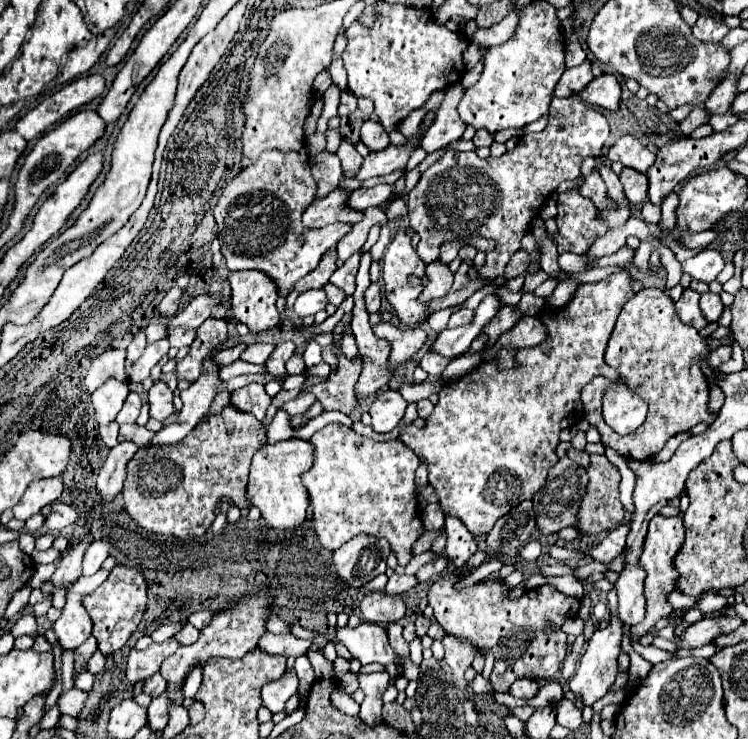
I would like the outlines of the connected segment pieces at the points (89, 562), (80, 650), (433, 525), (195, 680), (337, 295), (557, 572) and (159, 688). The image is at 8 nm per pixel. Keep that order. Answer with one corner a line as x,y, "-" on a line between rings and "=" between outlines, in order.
93,541
83,555
83,575
93,575
101,569
101,563
109,557
109,545
105,541
=
89,637
85,643
81,643
73,653
75,653
75,673
87,671
87,661
91,659
91,655
97,651
97,643
95,637
=
429,503
423,509
421,519
423,519
425,529
441,529
445,525
445,515
443,515
443,509
439,507
439,503
=
198,665
194,670
188,675
185,680
183,687
183,697
184,698
193,698
198,691
198,688
202,682
202,670
203,667
=
327,283
325,287
323,287
323,291
327,293
327,301
329,303
333,303
333,305
341,305
341,301
345,299
345,293
339,289
339,287
335,287
335,285
331,285
331,283
=
557,563
554,565
543,565
540,567
540,573
543,576
565,576
572,574
573,571
574,569
565,563
=
155,673
153,677
149,677
149,679
143,681
143,693
151,695
151,697
161,695
165,691
165,687
167,687
167,683
165,683
165,679
159,673

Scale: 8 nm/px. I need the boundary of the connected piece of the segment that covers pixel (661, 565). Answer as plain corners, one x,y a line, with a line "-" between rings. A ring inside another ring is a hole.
655,515
655,519
651,519
649,523
649,533
645,539
645,549
641,555
641,567
647,573
645,579
645,599
647,599
647,615
643,619
643,623
639,623
637,627
631,627
631,635
635,641
639,641
661,617
669,617
673,607
667,603
665,595
669,591
675,589
675,579
679,577
679,573
673,567
673,557
677,555
677,551
681,549
685,539
685,531
683,531
683,519
681,517
665,517
665,515

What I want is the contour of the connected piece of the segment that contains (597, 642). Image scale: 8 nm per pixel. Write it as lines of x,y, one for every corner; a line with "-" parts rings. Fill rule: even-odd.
611,617
609,625
605,629
597,629
593,633
593,637
589,639
589,645
579,661
579,667
575,671
575,675
571,677
569,681
569,687
571,691
577,695
583,695
583,703
585,705
593,705
597,699
601,699
609,687
613,685
615,681
615,675
619,671
619,665
617,665
617,657
621,655
621,639
623,639
623,621
619,617

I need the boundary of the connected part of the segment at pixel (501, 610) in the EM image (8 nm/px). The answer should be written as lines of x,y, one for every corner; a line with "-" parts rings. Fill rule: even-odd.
441,577
429,589
429,605
435,611
437,623
445,633
457,637
459,641
471,645
479,653
493,653
495,665
491,681
497,693
507,693
517,679
533,678
550,681
561,669
561,663
567,655
567,633
557,629
553,635
543,635
543,625
547,621
561,627
567,619
575,617
581,607
581,601
557,591
551,585
543,585
531,591
525,591
521,599
505,599
505,585
501,581
485,579
477,585
471,585
463,591
455,591
453,583
457,577

